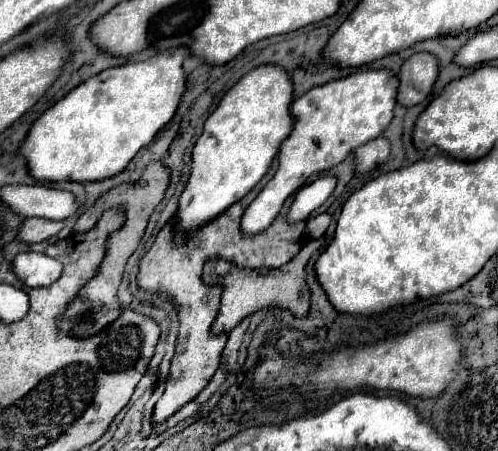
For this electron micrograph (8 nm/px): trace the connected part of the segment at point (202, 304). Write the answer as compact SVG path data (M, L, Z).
M261 181L261 185L255 185L253 191L249 191L241 201L233 203L223 215L219 215L209 225L201 227L197 233L189 235L181 243L173 241L173 219L169 219L169 223L159 231L155 243L151 245L151 249L143 255L139 263L139 273L137 273L139 289L149 291L149 293L169 295L179 317L179 335L177 335L175 355L171 359L171 371L167 377L165 393L161 395L161 399L157 401L153 409L153 423L165 423L185 403L193 401L211 381L221 361L221 351L225 347L227 337L209 335L209 325L213 323L217 315L217 307L219 307L219 287L205 287L201 283L201 271L203 271L205 261L213 257L221 257L225 261L233 261L235 265L241 265L241 269L263 269L263 267L271 269L271 267L285 265L291 257L299 253L299 249L305 243L305 223L293 223L293 225L287 223L285 219L287 207L281 209L279 217L267 231L255 237L241 235L239 231L241 215L245 207L257 197L257 193L265 187L265 183L267 181Z

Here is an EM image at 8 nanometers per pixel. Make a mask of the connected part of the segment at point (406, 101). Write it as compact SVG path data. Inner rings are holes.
M415 53L411 55L397 75L399 87L397 87L397 105L413 107L421 101L425 101L433 89L433 83L437 79L437 59L431 53Z

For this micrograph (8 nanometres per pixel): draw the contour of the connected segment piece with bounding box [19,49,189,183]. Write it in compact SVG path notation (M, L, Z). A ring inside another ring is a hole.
M175 49L173 55L159 53L145 61L101 71L99 75L83 81L73 91L69 91L31 125L25 141L21 143L19 153L25 159L29 175L41 183L91 183L121 173L135 157L135 153L145 147L155 137L155 133L173 117L185 91L185 73L181 69L185 57L189 57L187 49Z

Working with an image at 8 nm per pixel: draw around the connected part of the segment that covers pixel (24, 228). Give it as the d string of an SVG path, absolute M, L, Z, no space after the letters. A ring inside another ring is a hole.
M25 219L17 229L17 241L31 245L37 241L45 241L49 237L55 237L65 227L65 221L49 221L49 219Z

